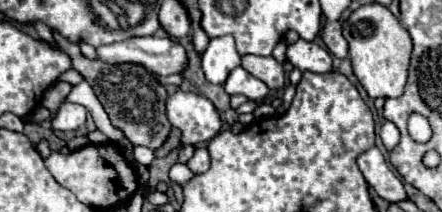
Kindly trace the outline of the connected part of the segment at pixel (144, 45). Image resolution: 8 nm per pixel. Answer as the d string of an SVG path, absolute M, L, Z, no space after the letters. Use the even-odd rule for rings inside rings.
M132 37L120 43L98 47L98 59L106 63L140 63L154 75L182 73L188 67L184 47L166 37Z

